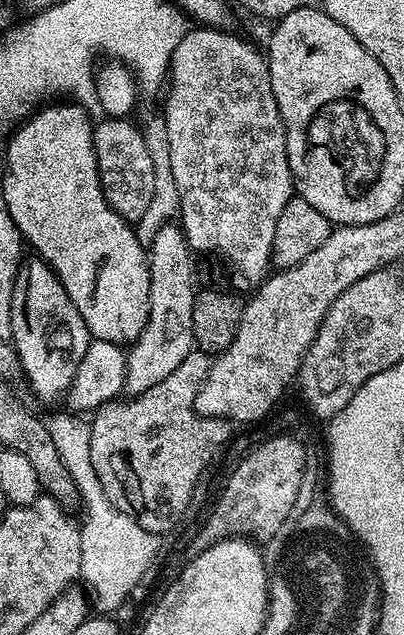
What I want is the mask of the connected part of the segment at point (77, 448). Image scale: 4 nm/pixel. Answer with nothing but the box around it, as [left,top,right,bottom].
[46,412,160,614]

